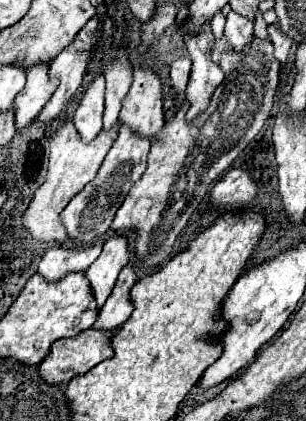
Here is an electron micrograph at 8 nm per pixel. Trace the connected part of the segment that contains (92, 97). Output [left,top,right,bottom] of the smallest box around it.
[73,75,105,143]

